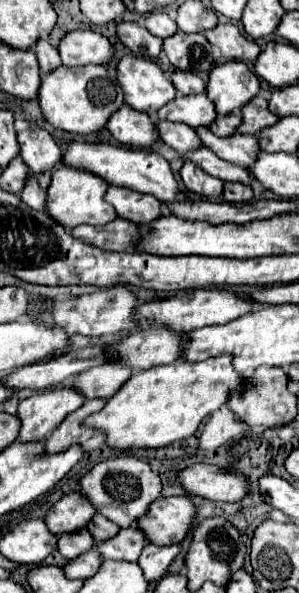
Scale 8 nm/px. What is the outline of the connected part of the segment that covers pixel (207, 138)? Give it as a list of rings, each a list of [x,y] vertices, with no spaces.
[[[199,127],[195,131],[199,133],[199,139],[207,149],[211,149],[217,157],[239,167],[251,165],[251,161],[255,161],[259,153],[257,137],[247,137],[241,133],[235,133],[235,137],[215,137],[207,127]]]

